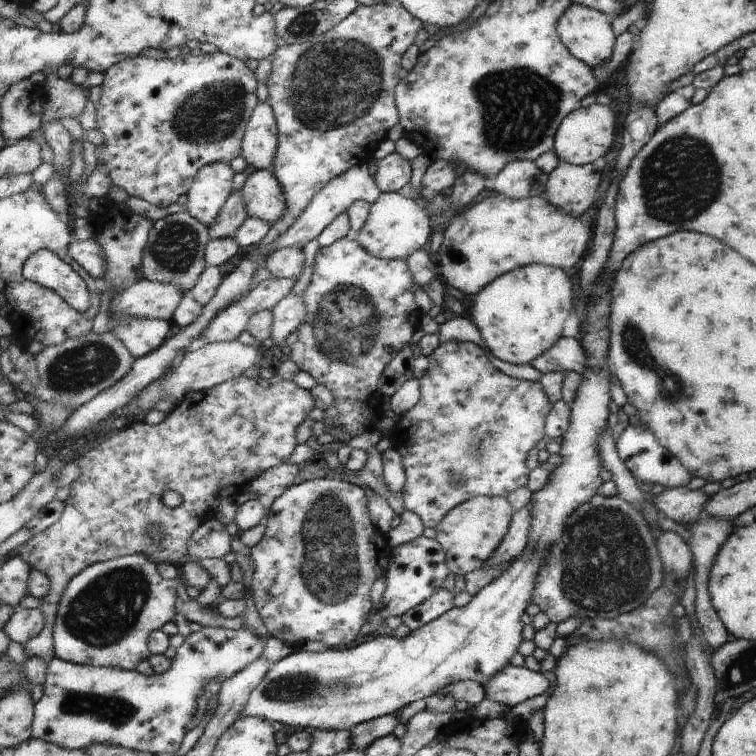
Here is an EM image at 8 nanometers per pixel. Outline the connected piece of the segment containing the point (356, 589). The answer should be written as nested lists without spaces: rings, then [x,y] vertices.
[[[322,477],[311,481],[303,481],[301,484],[288,487],[281,496],[273,500],[269,505],[267,521],[267,532],[263,536],[263,540],[252,548],[251,560],[253,560],[253,578],[251,578],[251,588],[253,588],[253,600],[255,606],[267,626],[267,630],[271,637],[279,639],[291,650],[299,650],[306,642],[323,642],[327,648],[340,648],[345,644],[351,644],[363,630],[369,614],[373,612],[373,600],[371,600],[371,588],[373,584],[385,575],[392,563],[393,548],[388,542],[388,538],[384,533],[373,524],[371,514],[369,514],[369,502],[365,490],[360,486],[348,484],[339,479],[329,479]]]

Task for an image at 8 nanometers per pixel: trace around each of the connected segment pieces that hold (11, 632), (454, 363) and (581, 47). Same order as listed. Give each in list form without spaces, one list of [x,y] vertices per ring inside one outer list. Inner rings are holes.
[[[19,607],[5,625],[4,630],[13,642],[23,645],[39,636],[47,626],[47,621],[47,616],[40,608],[24,609]]]
[[[446,341],[427,358],[429,367],[420,378],[423,398],[413,410],[396,420],[392,442],[404,460],[406,510],[418,514],[427,528],[436,529],[451,510],[472,498],[505,497],[527,487],[533,471],[527,466],[527,456],[541,440],[546,440],[546,418],[554,404],[541,382],[507,376],[473,342]],[[457,476],[463,476],[463,482],[455,484]]]
[[[573,3],[559,19],[558,31],[563,44],[579,60],[587,63],[591,68],[601,68],[603,64],[611,62],[617,44],[618,36],[611,26],[612,19],[601,10],[595,10],[583,4]]]

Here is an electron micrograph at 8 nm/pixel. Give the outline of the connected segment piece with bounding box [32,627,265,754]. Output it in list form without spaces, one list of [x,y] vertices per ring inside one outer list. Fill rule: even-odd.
[[[204,627],[199,632],[192,632],[187,642],[176,649],[172,667],[164,673],[145,675],[137,670],[123,670],[122,667],[79,665],[56,656],[49,664],[43,695],[36,703],[32,736],[67,750],[79,750],[97,742],[113,742],[135,752],[175,754],[183,746],[183,738],[193,714],[198,712],[197,707],[204,705],[205,684],[211,680],[224,683],[257,662],[263,654],[265,638],[250,630]]]

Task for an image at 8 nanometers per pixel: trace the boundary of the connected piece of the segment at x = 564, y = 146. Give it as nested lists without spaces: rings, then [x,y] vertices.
[[[601,104],[581,107],[571,112],[562,125],[559,126],[555,138],[555,153],[561,161],[574,165],[587,166],[593,164],[595,160],[603,158],[615,144],[615,134],[617,134],[617,114],[613,112],[611,104],[602,106]]]

